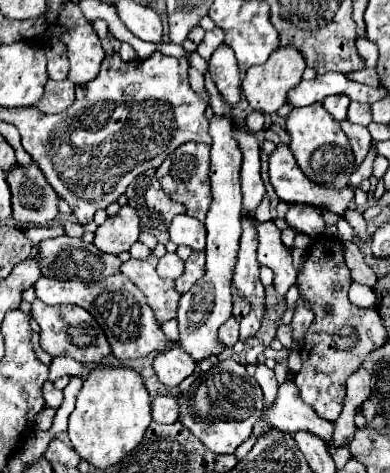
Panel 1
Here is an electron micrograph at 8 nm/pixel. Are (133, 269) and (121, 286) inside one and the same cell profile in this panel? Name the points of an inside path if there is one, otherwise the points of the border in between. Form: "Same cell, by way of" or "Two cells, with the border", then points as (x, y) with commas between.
Two cells, with the border (120, 272), (128, 277), (128, 279), (131, 279), (132, 283), (142, 291), (149, 303), (150, 309), (154, 312), (156, 321), (161, 326)

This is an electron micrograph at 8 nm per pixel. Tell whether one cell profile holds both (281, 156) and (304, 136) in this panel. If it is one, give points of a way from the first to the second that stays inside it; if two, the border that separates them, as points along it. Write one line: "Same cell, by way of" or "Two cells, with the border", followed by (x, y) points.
Two cells, with the border (289, 145), (296, 158), (296, 163), (310, 181), (322, 187), (339, 190), (351, 186)

